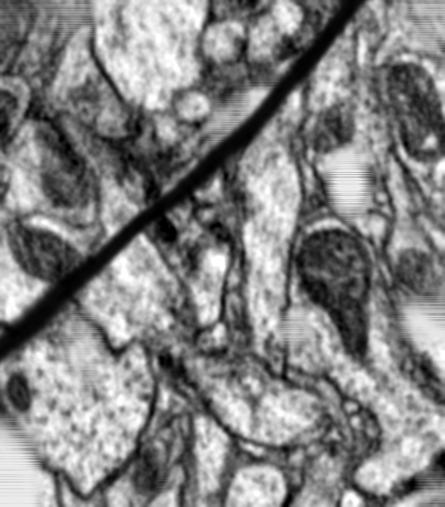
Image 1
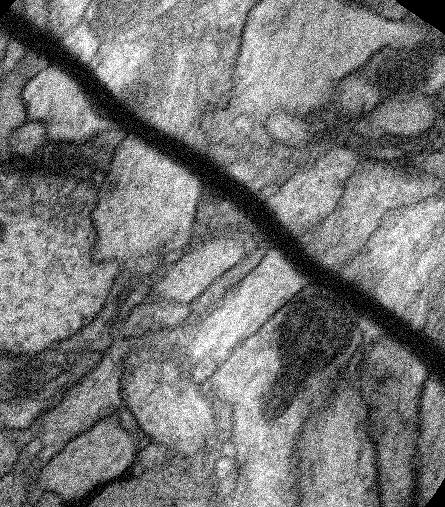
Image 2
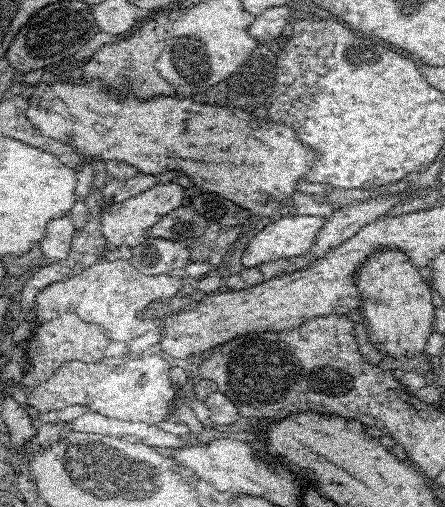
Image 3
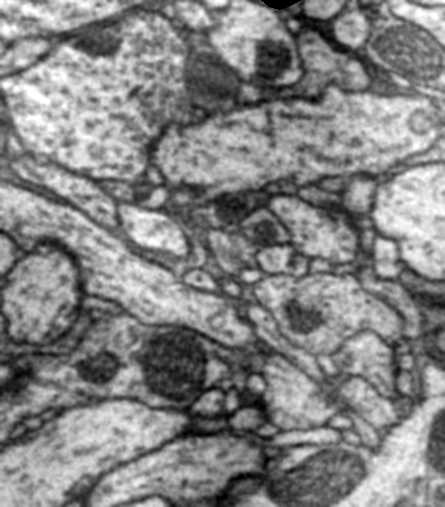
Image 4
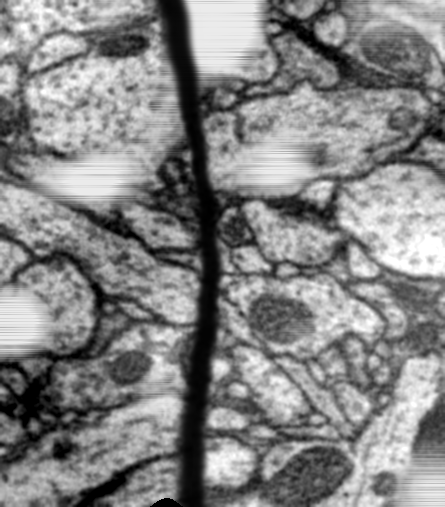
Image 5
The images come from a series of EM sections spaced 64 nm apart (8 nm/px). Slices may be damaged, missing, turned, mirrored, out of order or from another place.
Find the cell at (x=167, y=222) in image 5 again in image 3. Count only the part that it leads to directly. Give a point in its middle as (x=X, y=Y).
(x=293, y=236)

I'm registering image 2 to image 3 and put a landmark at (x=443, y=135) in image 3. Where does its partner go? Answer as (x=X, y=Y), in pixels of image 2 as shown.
(x=7, y=350)

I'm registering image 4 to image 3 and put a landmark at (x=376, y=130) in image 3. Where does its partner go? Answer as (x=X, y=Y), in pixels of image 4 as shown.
(x=81, y=115)

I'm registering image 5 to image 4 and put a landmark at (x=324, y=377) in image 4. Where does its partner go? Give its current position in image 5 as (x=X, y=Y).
(x=308, y=376)

